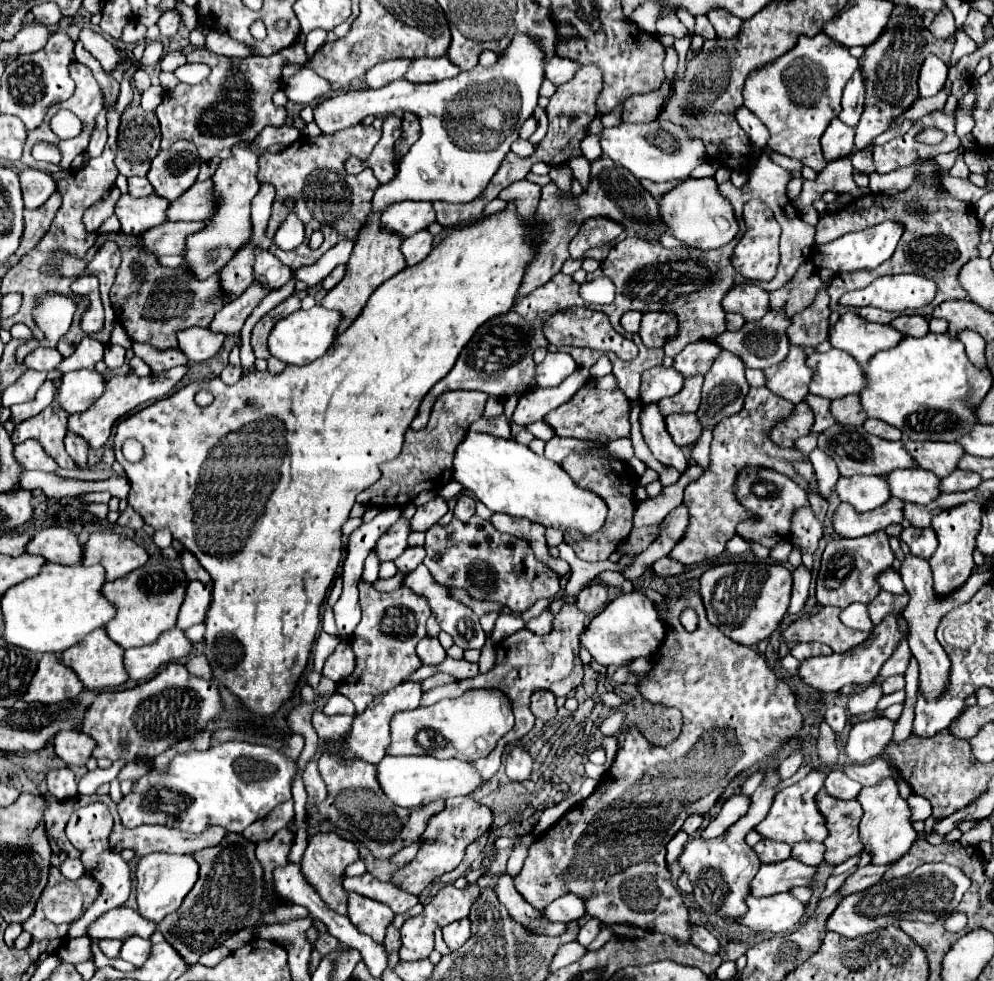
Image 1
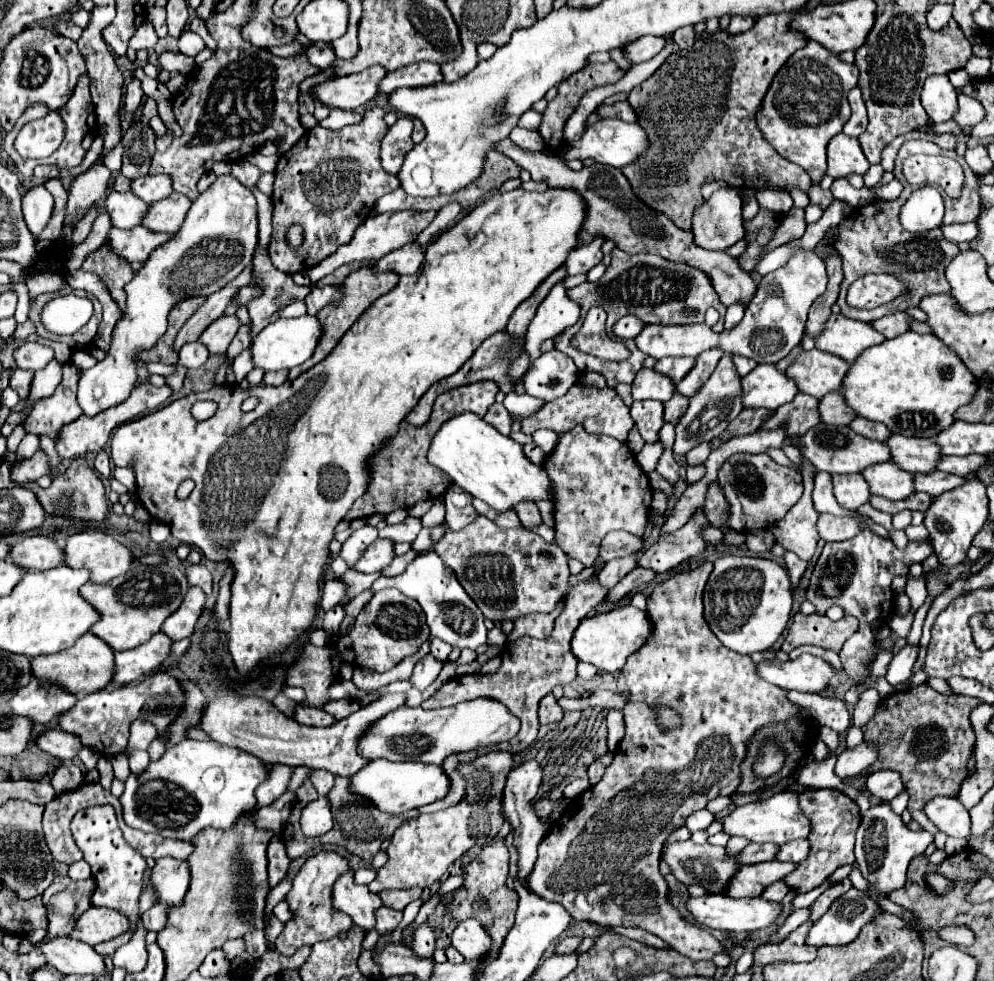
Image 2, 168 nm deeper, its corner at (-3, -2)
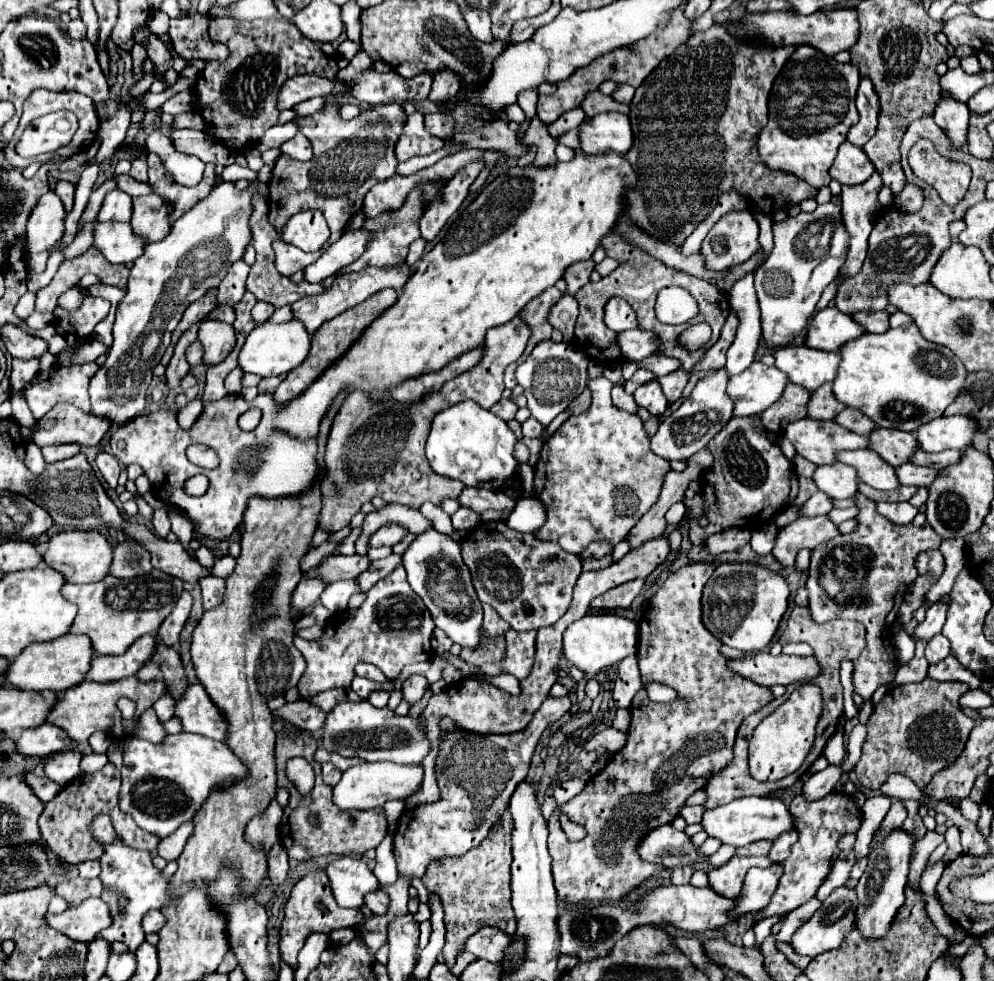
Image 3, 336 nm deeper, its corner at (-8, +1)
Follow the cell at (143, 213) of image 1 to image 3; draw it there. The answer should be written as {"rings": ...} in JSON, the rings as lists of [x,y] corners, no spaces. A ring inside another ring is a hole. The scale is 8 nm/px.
{"rings":[[[114,189],[104,197],[98,221],[130,221],[132,207],[132,197],[120,189]]]}

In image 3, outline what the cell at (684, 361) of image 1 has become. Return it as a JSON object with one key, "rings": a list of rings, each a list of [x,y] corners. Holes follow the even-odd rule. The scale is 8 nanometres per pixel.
{"rings":[[[650,355],[650,357],[642,359],[642,361],[638,363],[638,367],[652,371],[656,377],[660,377],[660,375],[670,375],[670,373],[682,369],[682,365],[680,365],[678,359],[672,359],[672,357],[666,357],[666,355]]]}

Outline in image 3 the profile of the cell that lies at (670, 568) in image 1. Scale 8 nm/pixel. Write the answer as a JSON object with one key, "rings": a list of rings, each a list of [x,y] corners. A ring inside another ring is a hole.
{"rings":[[[632,579],[628,583],[622,583],[610,591],[604,593],[604,597],[596,597],[590,607],[598,611],[614,611],[614,609],[628,609],[632,601],[640,595],[644,587],[644,579]]]}

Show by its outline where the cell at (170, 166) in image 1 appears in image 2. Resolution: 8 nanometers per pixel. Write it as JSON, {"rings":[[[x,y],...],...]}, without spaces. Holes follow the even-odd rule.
{"rings":[[[157,174],[157,176],[143,176],[131,182],[131,192],[141,198],[147,204],[153,204],[157,200],[163,200],[165,196],[169,196],[173,192],[171,188],[171,178],[165,174]]]}

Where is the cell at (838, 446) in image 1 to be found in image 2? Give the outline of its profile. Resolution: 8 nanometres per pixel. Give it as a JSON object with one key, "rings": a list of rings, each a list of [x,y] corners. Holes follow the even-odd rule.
{"rings":[[[817,424],[803,436],[801,440],[801,454],[819,470],[829,474],[849,474],[849,472],[861,472],[863,468],[879,462],[889,462],[889,448],[883,442],[869,440],[863,436],[857,436],[849,426],[831,426],[831,424]]]}

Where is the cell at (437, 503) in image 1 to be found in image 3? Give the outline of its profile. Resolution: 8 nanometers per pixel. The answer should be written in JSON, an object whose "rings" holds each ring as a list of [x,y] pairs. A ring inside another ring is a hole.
{"rings":[[[386,523],[386,525],[382,525],[382,527],[374,533],[374,537],[370,537],[370,547],[382,547],[382,545],[394,547],[394,545],[400,543],[406,535],[408,535],[408,529],[406,529],[404,525]]]}

